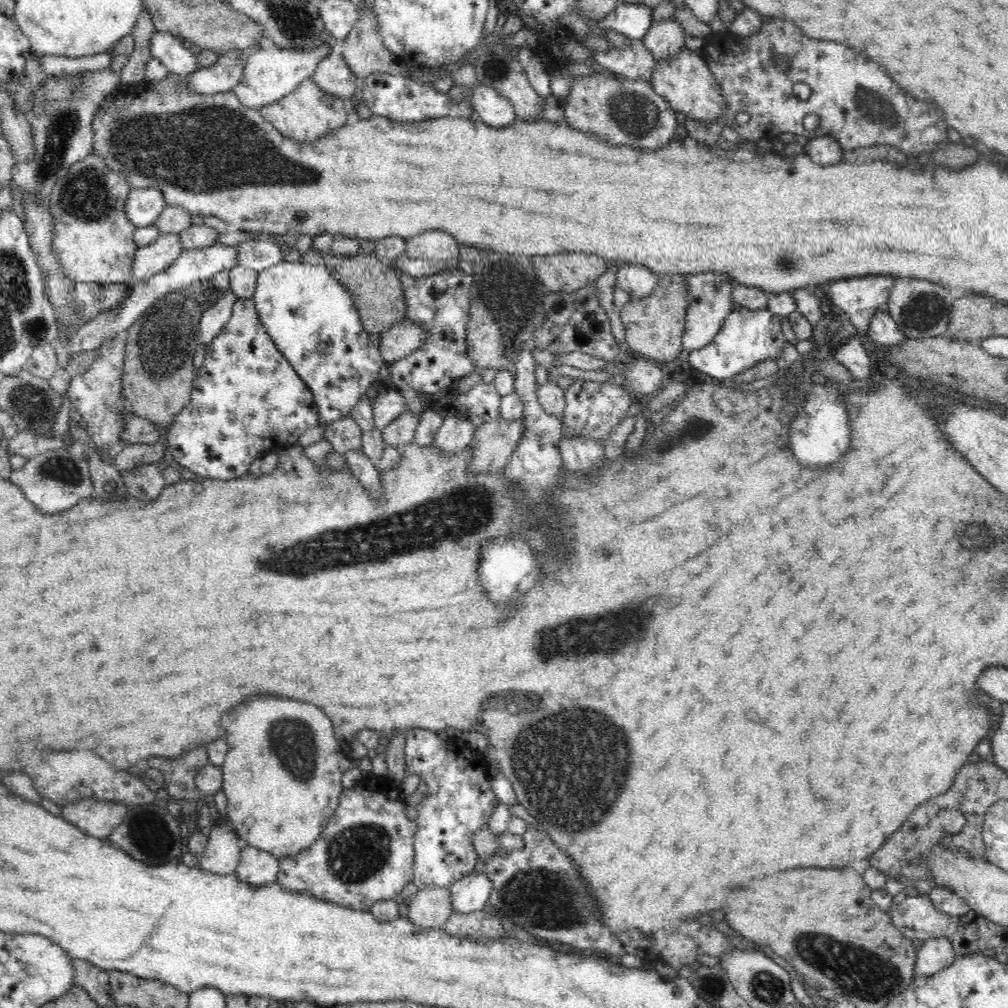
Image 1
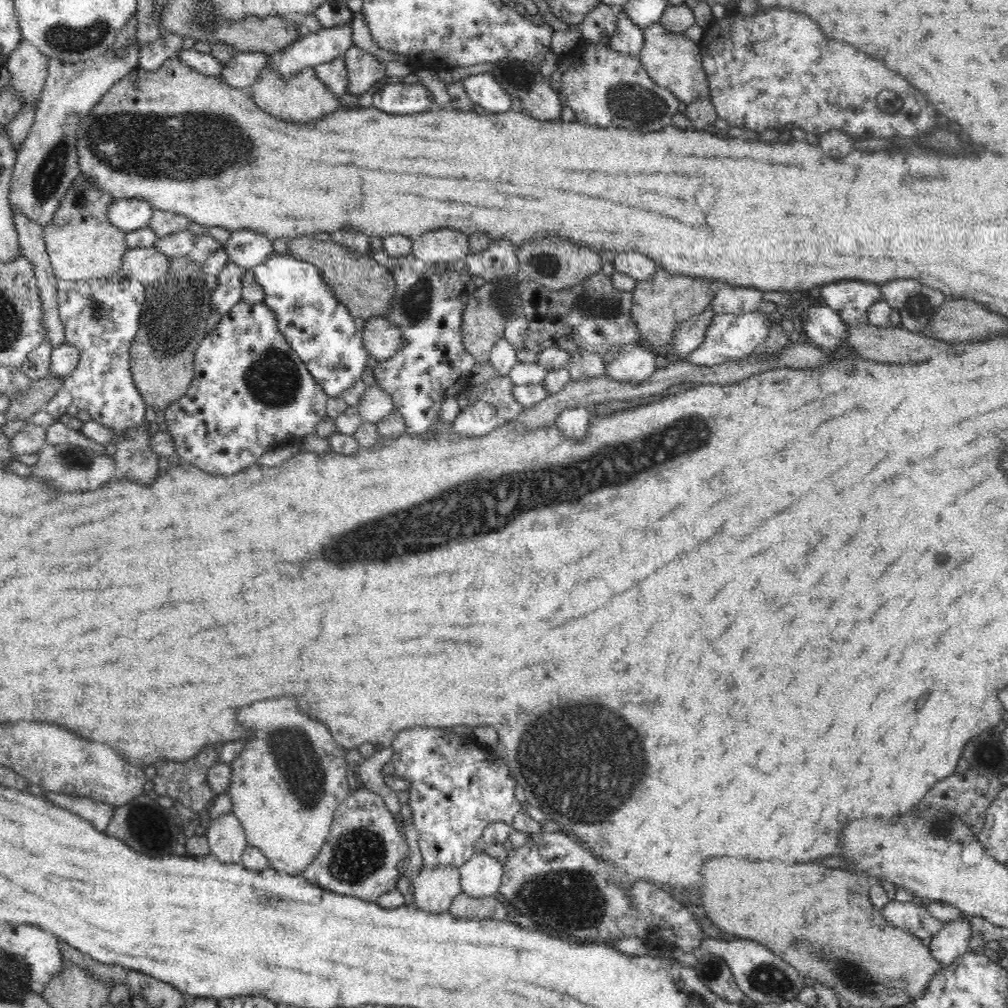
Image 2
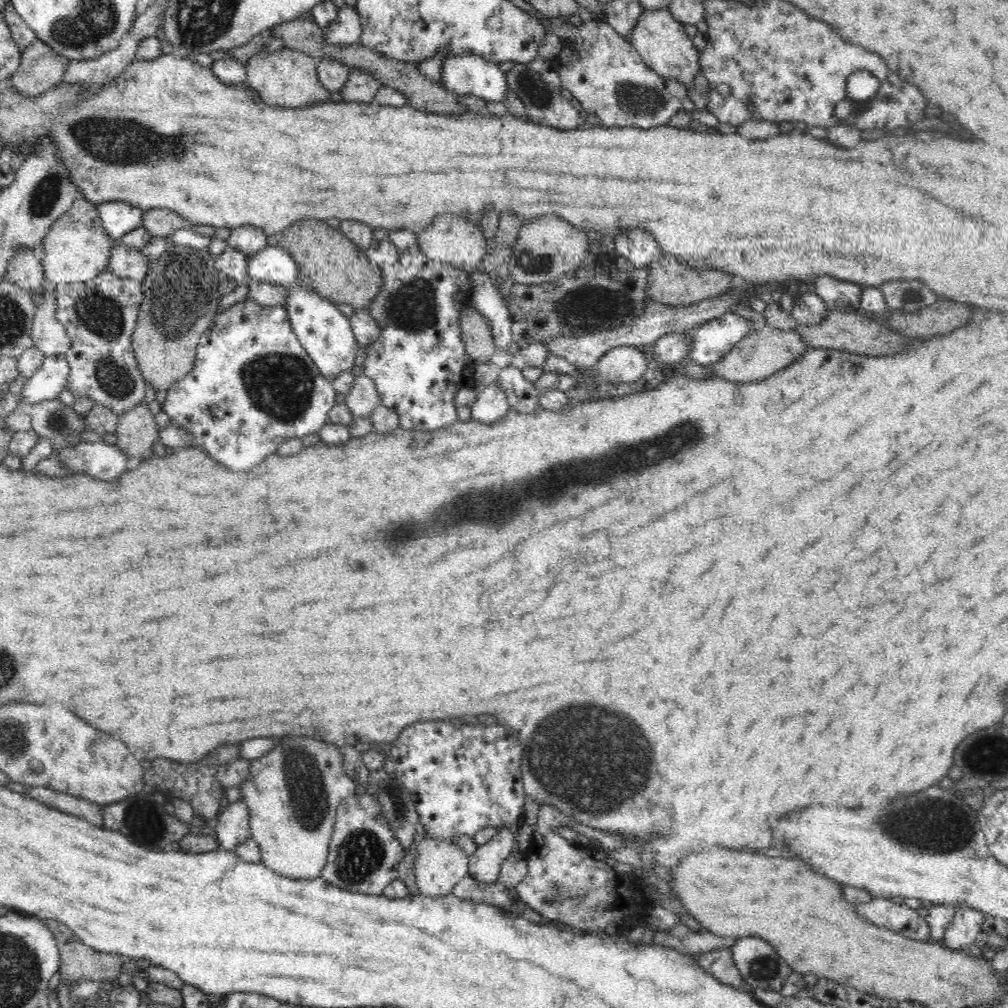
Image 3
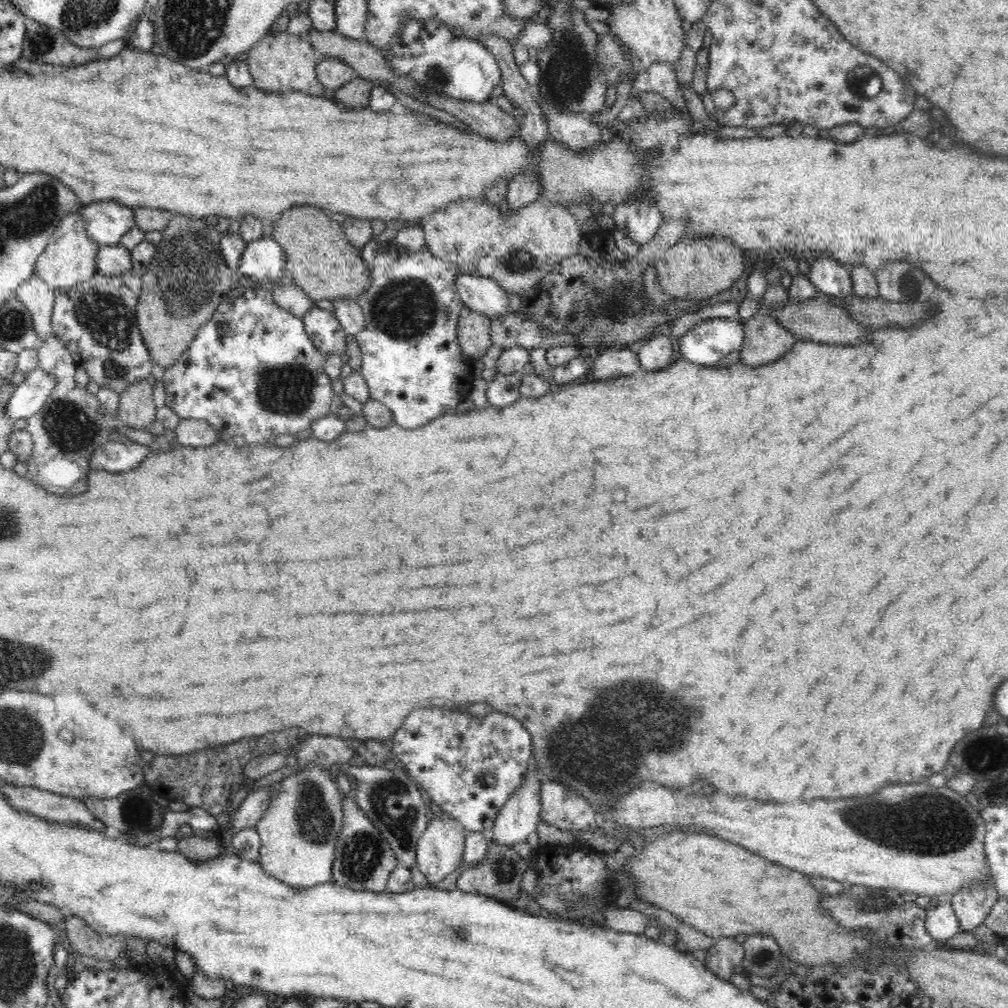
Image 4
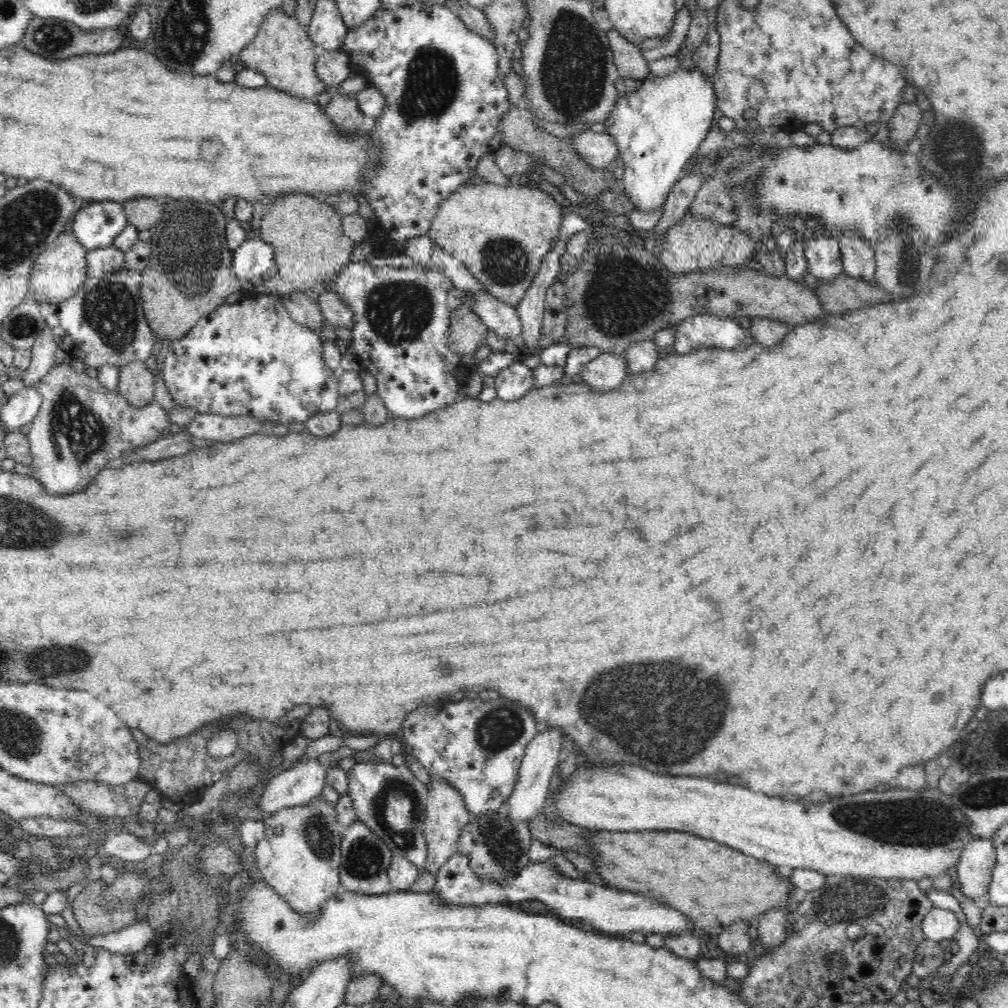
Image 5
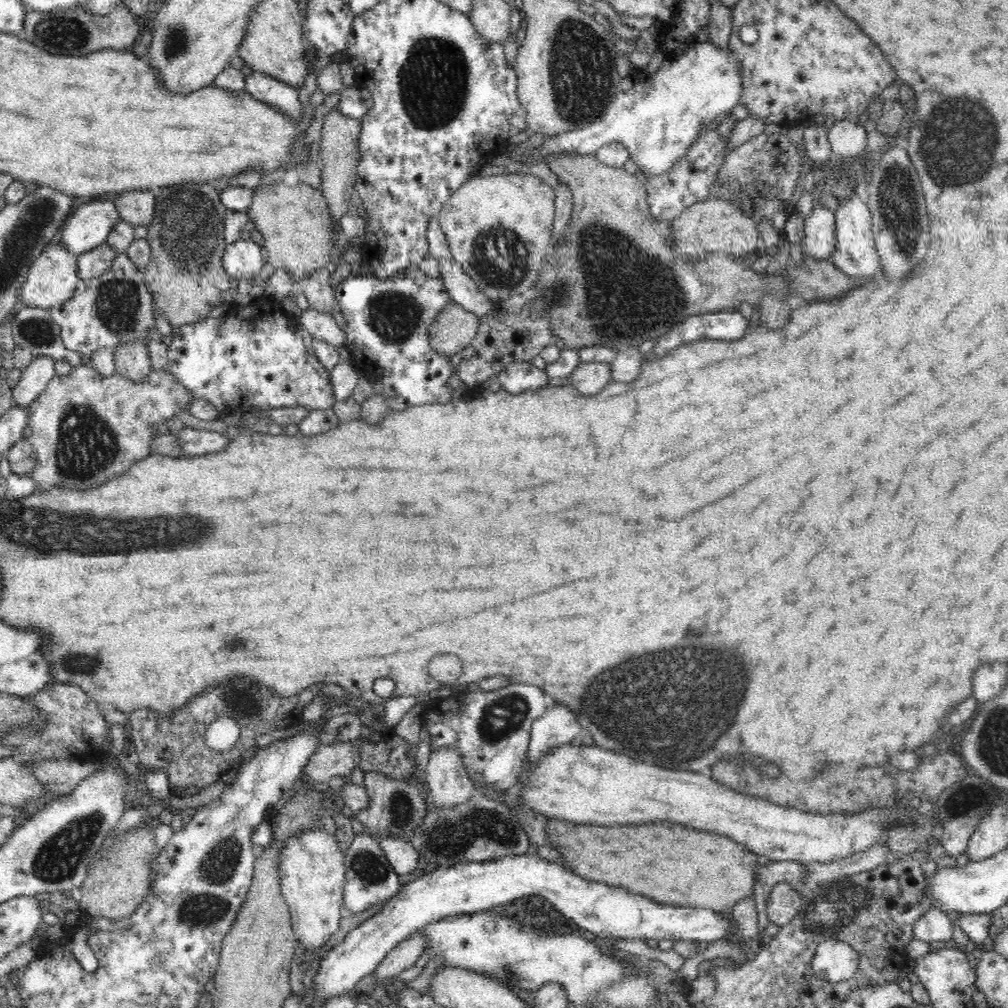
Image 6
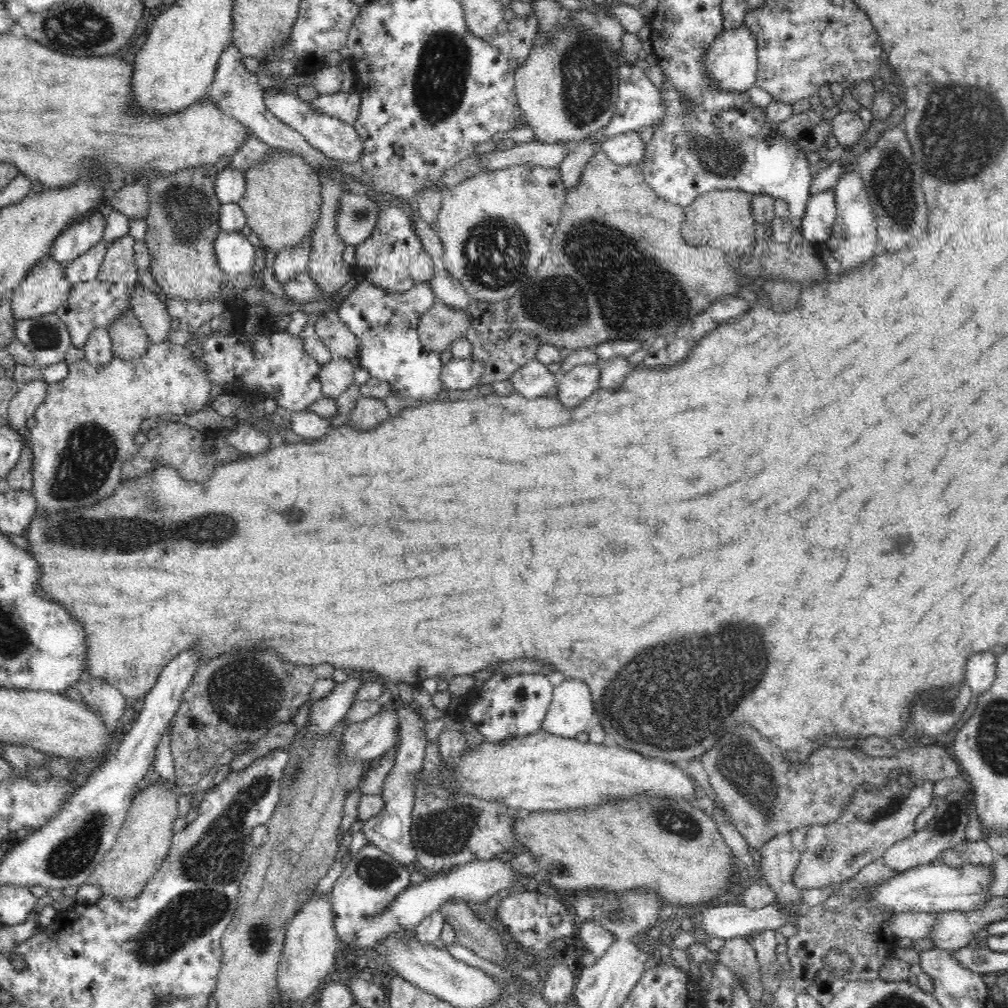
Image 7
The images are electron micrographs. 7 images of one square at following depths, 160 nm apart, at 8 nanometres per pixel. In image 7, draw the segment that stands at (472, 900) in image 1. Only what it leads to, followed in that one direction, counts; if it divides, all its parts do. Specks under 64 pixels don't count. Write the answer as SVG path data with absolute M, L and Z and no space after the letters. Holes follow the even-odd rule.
M563 680L553 690L553 700L541 729L564 738L576 738L596 720L590 688L581 680Z

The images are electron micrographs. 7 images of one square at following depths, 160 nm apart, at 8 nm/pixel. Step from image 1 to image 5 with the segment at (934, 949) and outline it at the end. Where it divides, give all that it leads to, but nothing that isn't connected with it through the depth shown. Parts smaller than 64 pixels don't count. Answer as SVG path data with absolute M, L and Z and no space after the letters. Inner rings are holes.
M975 838L964 848L957 866L959 889L963 896L986 903L996 861L996 850L991 838Z

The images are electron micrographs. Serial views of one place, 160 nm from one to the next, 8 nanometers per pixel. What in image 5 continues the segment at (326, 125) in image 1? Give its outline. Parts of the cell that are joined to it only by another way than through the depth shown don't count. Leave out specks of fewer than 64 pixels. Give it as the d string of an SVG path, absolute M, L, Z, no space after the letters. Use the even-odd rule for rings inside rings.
M282 8L272 10L266 14L262 24L258 26L256 38L239 52L239 56L246 69L261 72L270 87L286 91L292 96L304 100L313 100L326 91L324 84L315 71L319 49L295 15L285 13Z

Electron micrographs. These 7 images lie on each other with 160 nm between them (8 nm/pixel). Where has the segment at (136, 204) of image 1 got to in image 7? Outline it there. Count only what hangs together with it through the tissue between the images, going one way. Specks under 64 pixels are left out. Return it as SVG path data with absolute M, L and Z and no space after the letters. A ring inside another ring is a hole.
M100 211L94 212L88 220L68 226L54 239L50 255L62 267L67 267L72 260L86 254L102 241L104 232L105 216Z

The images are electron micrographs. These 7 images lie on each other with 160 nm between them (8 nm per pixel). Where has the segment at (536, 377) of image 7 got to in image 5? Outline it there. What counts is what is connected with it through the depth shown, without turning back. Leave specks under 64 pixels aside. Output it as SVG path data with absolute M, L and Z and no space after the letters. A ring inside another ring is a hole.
M516 361L494 377L494 386L498 398L518 400L533 388L532 370Z

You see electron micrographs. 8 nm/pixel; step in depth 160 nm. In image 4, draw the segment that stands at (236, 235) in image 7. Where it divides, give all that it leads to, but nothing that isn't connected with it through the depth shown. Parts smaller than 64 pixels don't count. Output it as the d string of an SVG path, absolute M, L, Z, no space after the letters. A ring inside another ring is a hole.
M263 237L247 243L237 270L256 281L278 281L285 272L284 266L284 249L272 237Z

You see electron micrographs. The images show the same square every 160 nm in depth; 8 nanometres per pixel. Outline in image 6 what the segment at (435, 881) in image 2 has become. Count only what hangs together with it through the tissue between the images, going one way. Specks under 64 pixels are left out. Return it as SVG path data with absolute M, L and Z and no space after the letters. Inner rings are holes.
M449 746L431 752L425 780L429 797L436 808L454 808L476 795L474 783L465 771L461 754Z

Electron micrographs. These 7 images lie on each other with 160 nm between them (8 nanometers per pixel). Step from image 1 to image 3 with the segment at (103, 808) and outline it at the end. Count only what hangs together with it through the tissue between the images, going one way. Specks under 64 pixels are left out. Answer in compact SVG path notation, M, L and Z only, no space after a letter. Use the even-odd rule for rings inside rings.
M28 787L25 794L57 811L80 817L94 826L103 827L102 805L95 802L46 787Z

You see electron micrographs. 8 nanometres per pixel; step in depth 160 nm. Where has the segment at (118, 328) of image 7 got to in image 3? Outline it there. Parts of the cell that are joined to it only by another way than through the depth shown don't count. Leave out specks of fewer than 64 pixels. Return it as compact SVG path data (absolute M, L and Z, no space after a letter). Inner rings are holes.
M146 402L119 415L117 447L133 461L150 460L152 448L159 440L158 425Z

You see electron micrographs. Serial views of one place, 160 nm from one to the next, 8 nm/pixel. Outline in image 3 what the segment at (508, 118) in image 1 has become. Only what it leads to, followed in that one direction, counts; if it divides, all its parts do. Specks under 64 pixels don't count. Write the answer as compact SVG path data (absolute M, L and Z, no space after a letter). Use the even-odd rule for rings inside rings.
M476 54L447 56L442 60L442 87L456 96L472 95L486 103L505 103L509 77L498 65Z

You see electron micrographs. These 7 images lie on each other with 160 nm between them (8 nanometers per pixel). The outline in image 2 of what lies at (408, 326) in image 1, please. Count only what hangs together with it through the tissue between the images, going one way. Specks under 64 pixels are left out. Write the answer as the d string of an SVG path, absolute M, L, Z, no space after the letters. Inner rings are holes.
M374 316L366 320L361 333L366 350L378 361L392 358L402 346L402 330L386 317Z

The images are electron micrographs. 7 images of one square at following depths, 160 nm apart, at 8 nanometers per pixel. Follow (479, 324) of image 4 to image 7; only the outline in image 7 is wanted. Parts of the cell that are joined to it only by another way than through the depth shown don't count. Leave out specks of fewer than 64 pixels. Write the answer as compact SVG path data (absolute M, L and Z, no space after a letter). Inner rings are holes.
M439 301L420 317L418 334L424 348L447 356L452 342L467 333L471 316Z

